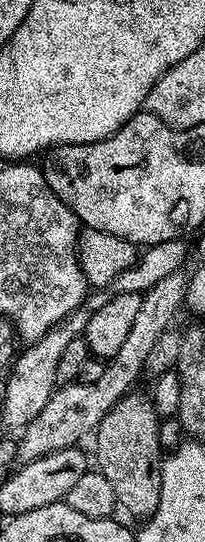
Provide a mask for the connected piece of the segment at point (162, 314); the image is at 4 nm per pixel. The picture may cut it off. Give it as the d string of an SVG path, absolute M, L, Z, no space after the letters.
M183 271L169 273L169 277L162 278L157 281L157 285L153 285L153 289L143 292L141 301L141 309L137 313L137 317L133 320L133 329L129 329L129 337L125 337L121 349L117 349L114 359L107 363L104 375L97 381L89 381L88 383L80 383L78 381L60 386L49 397L49 401L45 401L45 409L41 409L41 413L37 413L37 417L33 417L33 421L29 421L27 427L22 428L21 434L17 439L17 459L20 464L33 461L37 457L45 457L49 453L57 453L57 449L65 449L82 444L83 438L90 436L95 428L99 426L100 421L105 417L105 413L109 413L109 409L113 409L113 405L117 405L117 401L122 395L126 395L128 391L136 386L135 383L139 379L139 375L144 374L143 366L149 352L153 350L153 344L161 337L161 333L172 330L175 314L180 310L184 310L187 300L187 281L188 276Z

